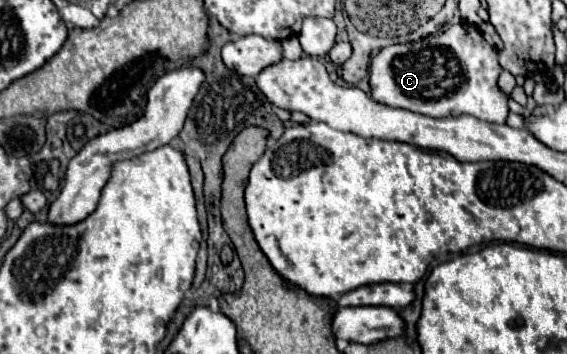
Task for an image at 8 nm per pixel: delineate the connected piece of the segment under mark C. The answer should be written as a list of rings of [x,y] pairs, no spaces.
[[[457,23],[439,35],[429,35],[425,39],[383,47],[371,59],[369,85],[371,85],[371,97],[389,107],[407,109],[407,111],[421,113],[435,119],[473,115],[489,123],[505,123],[507,113],[509,113],[509,107],[507,107],[509,95],[503,93],[497,85],[499,73],[501,73],[501,65],[497,59],[497,49],[493,49],[483,39],[483,33],[475,25]]]

